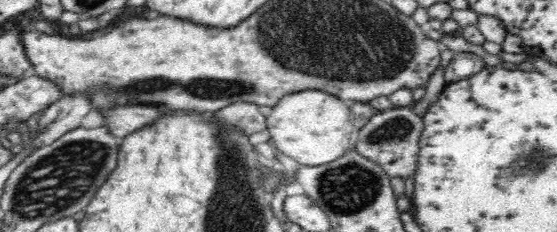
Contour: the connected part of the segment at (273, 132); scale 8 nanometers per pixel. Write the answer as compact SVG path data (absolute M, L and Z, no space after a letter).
M299 91L285 95L271 115L266 118L266 127L279 151L296 160L301 165L320 166L339 159L351 147L351 133L354 121L351 121L349 107L337 97L323 91Z

